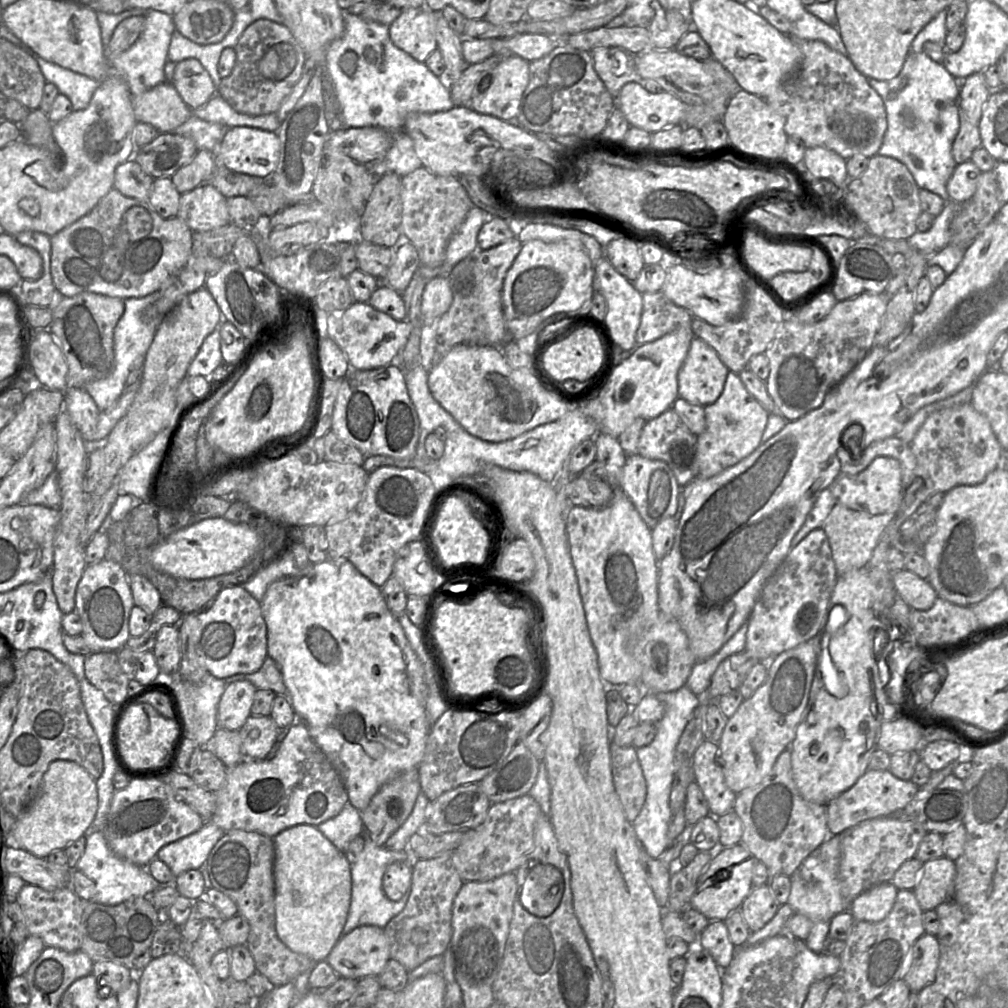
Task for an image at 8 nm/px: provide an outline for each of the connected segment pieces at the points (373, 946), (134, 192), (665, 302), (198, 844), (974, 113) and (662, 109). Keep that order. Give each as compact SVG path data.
M364 925L342 936L325 960L340 977L378 977L390 958L390 943L378 926Z
M129 159L117 167L114 188L126 197L149 201L153 181L135 159Z
M662 291L642 293L643 311L636 332L637 345L653 342L680 327L691 326L693 316L673 303Z
M205 821L198 831L163 846L156 858L163 861L175 877L191 869L200 870L225 833L212 821Z
M982 72L966 77L960 88L958 105L972 124L979 124L990 93L991 90L987 86Z
M630 82L622 87L616 97L616 106L632 127L641 128L649 133L682 124L687 107L668 92L648 92L639 82Z

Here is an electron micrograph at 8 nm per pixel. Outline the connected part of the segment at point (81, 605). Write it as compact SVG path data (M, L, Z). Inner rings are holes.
M103 559L86 566L77 585L74 611L83 625L81 636L91 652L117 652L131 637L129 617L134 607L128 574L120 564Z

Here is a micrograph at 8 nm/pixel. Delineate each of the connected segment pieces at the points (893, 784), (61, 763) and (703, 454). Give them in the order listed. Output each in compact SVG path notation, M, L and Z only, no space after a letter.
M868 769L850 789L826 805L828 832L837 835L869 819L901 814L918 791L919 787L911 780L901 780L889 769Z
M55 760L50 763L45 772L38 795L32 803L16 818L12 834L19 843L19 849L31 854L47 858L55 850L65 849L71 843L84 836L87 828L92 824L98 809L98 791L96 780L91 777L85 768L73 761Z
M731 371L720 397L704 410L706 429L697 436L697 478L707 479L734 466L760 446L770 413L746 389L739 375Z

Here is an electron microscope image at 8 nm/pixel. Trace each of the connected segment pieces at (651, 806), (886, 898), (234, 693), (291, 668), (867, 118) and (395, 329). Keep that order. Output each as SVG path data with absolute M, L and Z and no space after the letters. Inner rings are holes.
M687 686L665 693L656 697L664 705L664 715L656 724L656 735L653 741L644 747L636 749L636 755L646 782L647 793L643 807L632 822L638 841L649 856L659 859L661 854L671 846L672 840L668 837L668 827L673 818L669 805L669 797L674 780L674 755L675 748L683 730L691 719L694 710L702 703L703 697L695 695Z
M882 883L857 896L849 911L854 920L875 923L883 920L894 906L898 889L891 883Z
M248 680L228 684L218 704L218 727L238 731L251 715L256 690Z
M327 559L320 563L310 562L301 573L279 578L269 585L260 606L267 628L267 654L280 666L296 719L307 725L311 738L338 772L347 792L348 801L358 811L364 810L385 783L408 770L415 768L418 770L418 766L423 760L431 724L426 712L427 685L424 680L424 670L417 655L405 637L397 617L388 609L381 589L346 559Z
M792 37L802 53L797 72L765 100L784 118L788 137L797 137L806 148L824 147L845 160L857 155L877 155L887 130L884 103L853 65L848 55L833 50L819 40Z
M354 301L345 311L327 317L327 336L344 352L352 370L372 370L391 365L393 357L406 345L411 331L409 321L396 321L368 302Z

